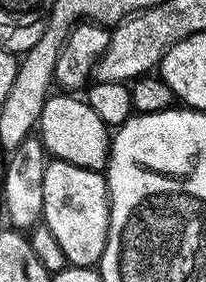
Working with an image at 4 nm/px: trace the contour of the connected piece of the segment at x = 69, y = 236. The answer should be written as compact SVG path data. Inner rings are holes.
M48 160L41 221L49 227L49 231L53 231L53 239L61 243L61 251L65 251L68 265L98 266L109 235L110 214L111 199L103 173L94 173L85 167L73 167L73 163Z

